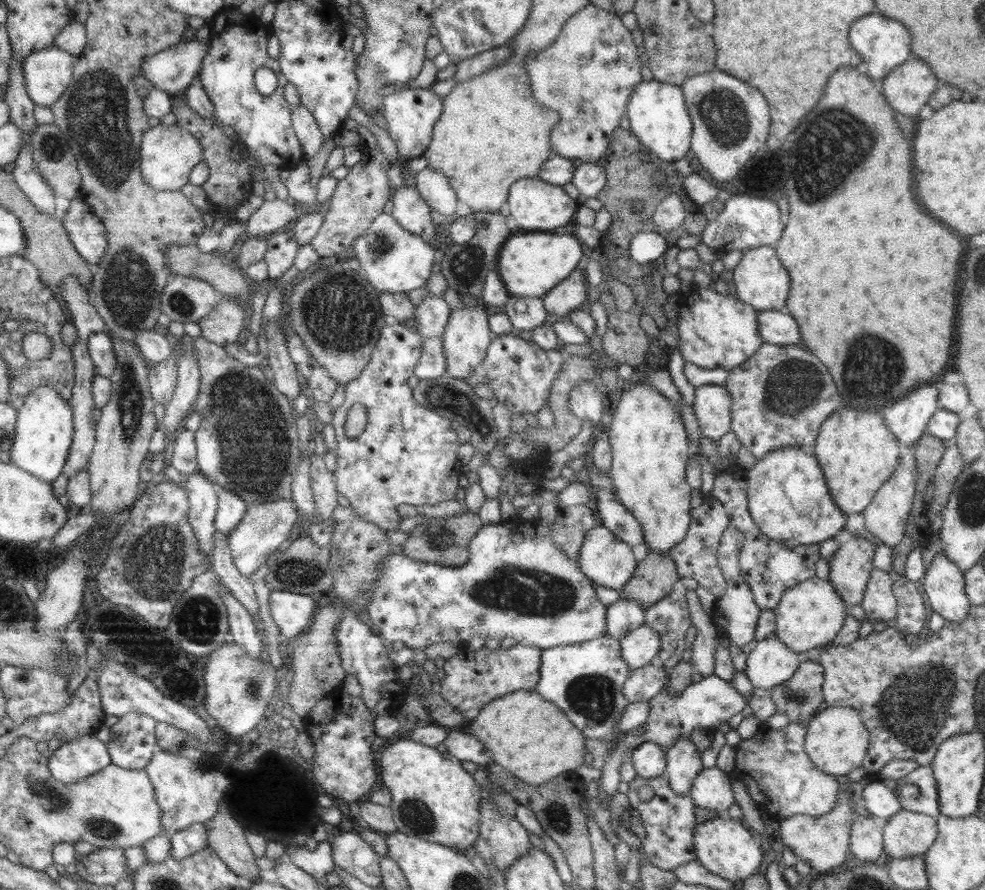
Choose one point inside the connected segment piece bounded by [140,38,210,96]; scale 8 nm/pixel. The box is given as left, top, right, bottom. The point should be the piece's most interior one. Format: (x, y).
(172, 70)

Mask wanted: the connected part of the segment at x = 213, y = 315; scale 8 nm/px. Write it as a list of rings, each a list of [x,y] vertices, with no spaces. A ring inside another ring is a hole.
[[[222,296],[216,307],[199,320],[201,336],[222,347],[236,343],[240,332],[247,326],[246,312],[240,303]]]

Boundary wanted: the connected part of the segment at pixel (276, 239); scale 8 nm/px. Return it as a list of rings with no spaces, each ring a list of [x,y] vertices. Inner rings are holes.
[[[280,230],[265,238],[267,252],[264,260],[267,264],[268,279],[278,280],[293,264],[294,257],[301,246],[293,230]]]

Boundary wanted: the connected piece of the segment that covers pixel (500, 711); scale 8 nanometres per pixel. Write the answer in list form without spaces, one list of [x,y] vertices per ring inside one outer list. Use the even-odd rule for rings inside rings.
[[[516,690],[488,702],[480,709],[480,714],[472,720],[472,726],[468,730],[484,743],[486,749],[490,750],[493,762],[526,783],[539,785],[548,783],[560,774],[575,771],[586,760],[585,736],[578,731],[560,707],[544,699],[536,690]]]

